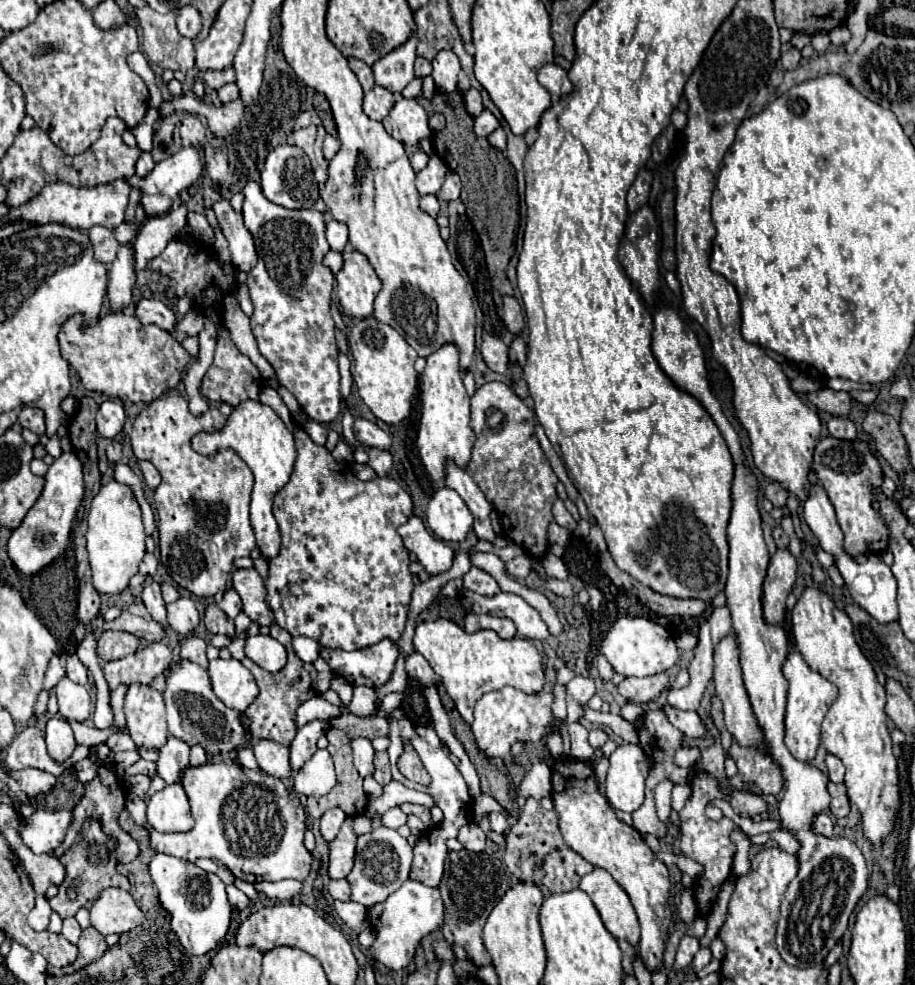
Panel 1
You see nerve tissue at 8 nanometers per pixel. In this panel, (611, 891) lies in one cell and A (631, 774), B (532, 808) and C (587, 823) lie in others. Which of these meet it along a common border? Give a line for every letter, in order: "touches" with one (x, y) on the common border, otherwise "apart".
A: apart
B: touches (582, 877)
C: touches (628, 897)

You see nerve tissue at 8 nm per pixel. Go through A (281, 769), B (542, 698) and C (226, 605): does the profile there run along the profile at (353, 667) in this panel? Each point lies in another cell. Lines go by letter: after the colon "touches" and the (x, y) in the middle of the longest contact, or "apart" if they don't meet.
A: apart
B: apart
C: apart

